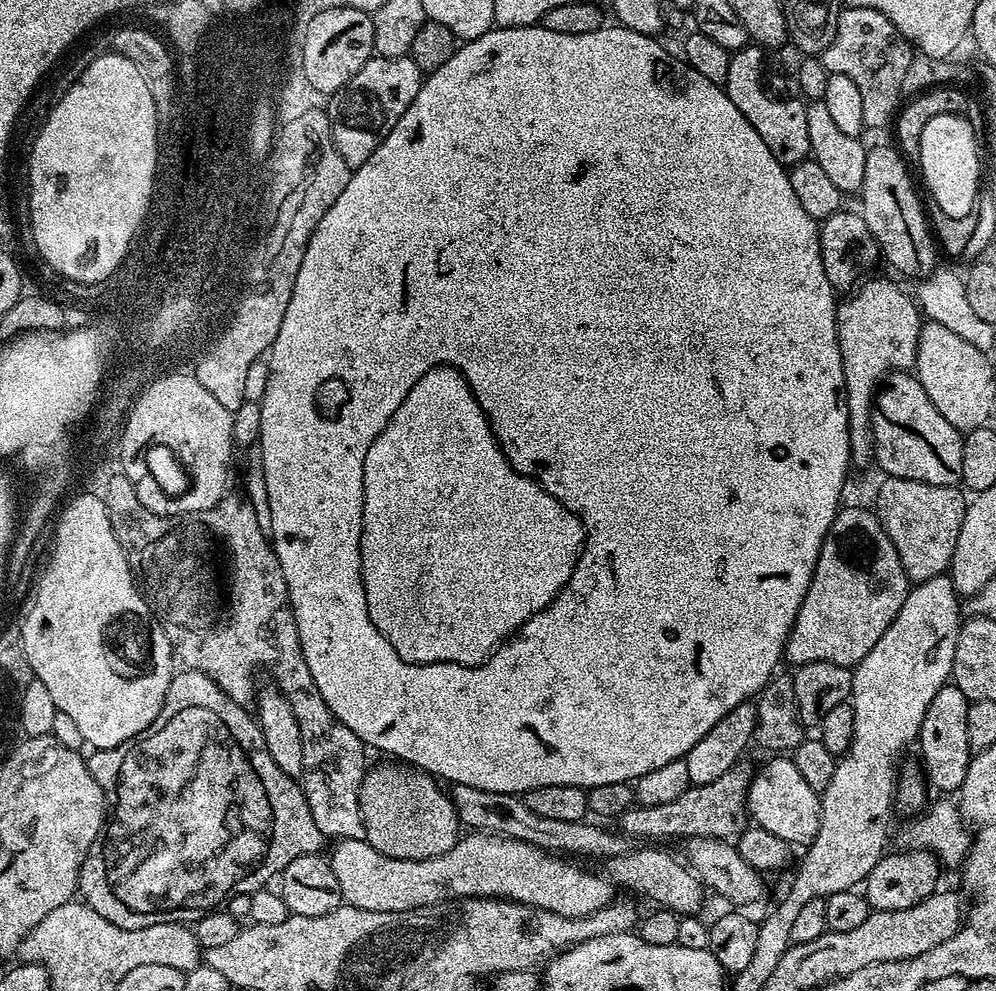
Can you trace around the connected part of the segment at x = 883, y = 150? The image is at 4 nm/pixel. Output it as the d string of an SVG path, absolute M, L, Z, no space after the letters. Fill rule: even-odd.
M880 144L877 148L874 146L868 148L868 154L866 156L866 174L864 175L864 182L860 187L858 193L858 199L860 199L860 205L858 205L859 211L862 213L864 221L866 222L866 226L870 230L870 234L873 238L876 239L876 244L880 247L880 255L886 261L889 260L890 263L893 264L894 267L897 268L898 271L901 272L904 276L916 276L915 278L925 278L931 276L934 269L937 267L936 263L936 252L938 256L938 245L934 239L934 233L930 227L930 220L929 217L926 215L924 217L924 208L920 205L920 200L916 197L916 188L912 185L912 176L908 173L908 168L906 165L905 157L901 155L899 151L895 147L889 146L887 148L886 145Z

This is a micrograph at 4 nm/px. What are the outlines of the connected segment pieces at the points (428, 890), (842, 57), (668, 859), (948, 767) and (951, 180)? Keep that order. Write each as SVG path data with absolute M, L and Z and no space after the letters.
M468 834L457 840L449 852L429 860L403 860L383 856L378 850L371 848L365 839L342 840L335 847L332 856L330 855L330 863L334 878L338 878L343 903L362 910L405 912L411 908L442 904L450 900L491 898L513 900L515 904L528 904L532 908L541 908L566 918L582 918L602 910L614 899L614 884L607 875L599 876L588 868L579 868L571 859L549 854L542 848L535 848L534 845L521 840L510 840L506 836Z
M848 6L840 13L834 42L826 46L822 61L829 74L846 74L858 86L862 94L862 122L865 129L871 130L893 123L902 104L902 82L906 82L906 70L910 70L913 55L912 45L886 14L873 8Z
M644 846L641 852L629 850L624 856L607 857L607 875L617 885L633 888L644 896L649 896L661 908L670 908L680 916L695 916L704 904L706 889L700 883L700 877L692 871L687 863L675 860L668 852L663 852L660 846Z
M949 682L938 690L938 694L934 694L934 702L930 702L922 718L918 737L920 756L924 759L924 770L928 774L927 783L931 787L933 784L940 794L955 793L962 786L974 755L970 738L966 738L966 710L969 703L966 694L962 694L960 688Z
M955 114L930 118L926 122L926 130L922 130L920 143L920 172L924 175L924 184L932 195L932 200L937 204L939 211L946 216L971 216L976 204L976 191L980 188L980 148L976 145L976 132L972 121Z

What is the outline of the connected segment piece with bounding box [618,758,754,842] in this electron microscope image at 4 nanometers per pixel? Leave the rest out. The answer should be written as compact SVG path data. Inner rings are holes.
M742 758L722 778L714 782L693 784L688 787L674 802L662 806L633 806L619 817L618 828L629 838L644 840L640 842L664 842L660 840L681 840L687 842L692 837L710 838L711 840L731 841L749 827L748 787L752 785L754 767L748 758Z

